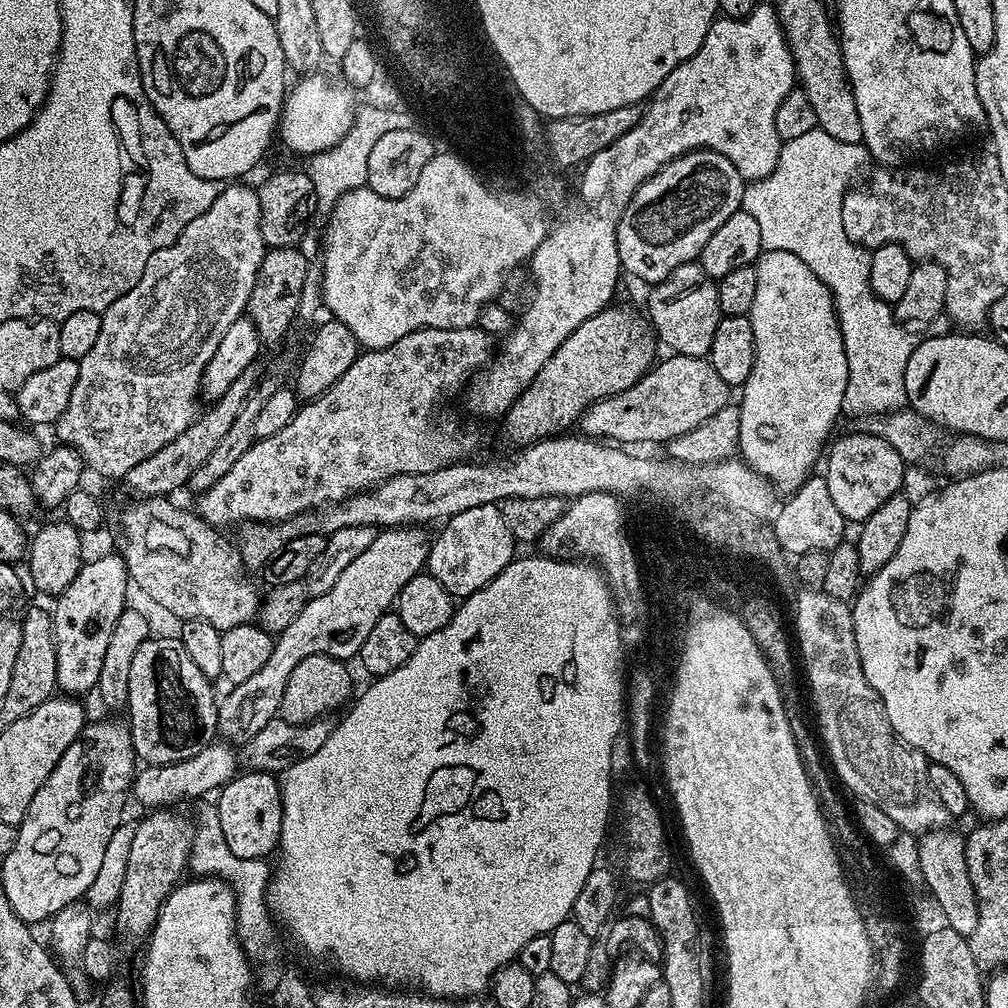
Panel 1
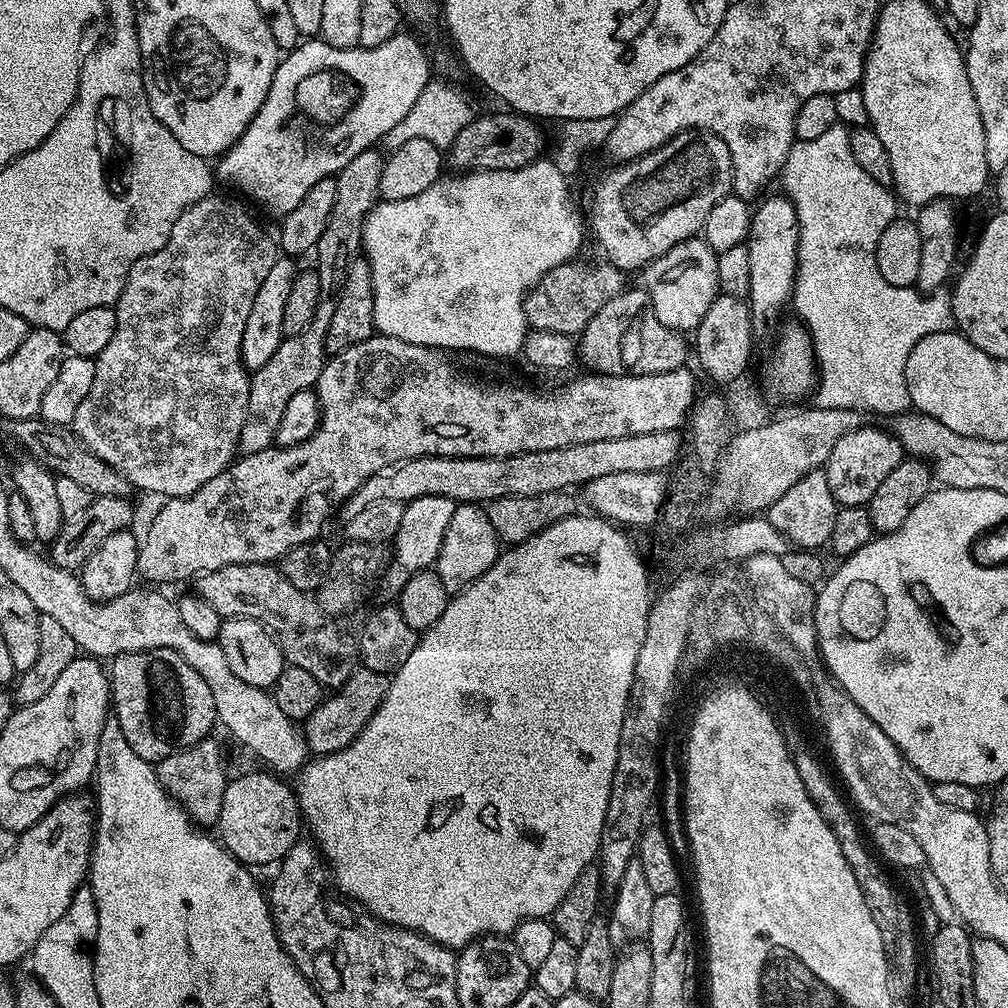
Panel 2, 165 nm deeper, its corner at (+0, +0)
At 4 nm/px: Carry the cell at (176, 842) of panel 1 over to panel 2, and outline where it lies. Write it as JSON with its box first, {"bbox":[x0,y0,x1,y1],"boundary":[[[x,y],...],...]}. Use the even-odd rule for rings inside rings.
{"bbox":[156,738,226,825],"boundary":[[[213,738],[199,740],[188,748],[180,748],[162,758],[156,765],[156,777],[160,785],[184,807],[189,816],[195,818],[201,825],[215,825],[220,819],[222,794],[226,783],[224,776],[224,752],[220,744]]]}

